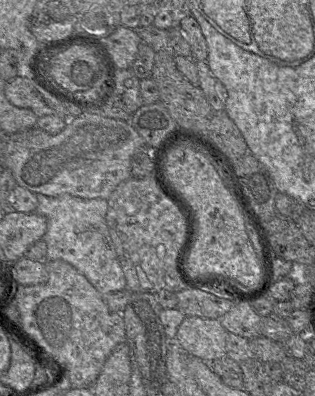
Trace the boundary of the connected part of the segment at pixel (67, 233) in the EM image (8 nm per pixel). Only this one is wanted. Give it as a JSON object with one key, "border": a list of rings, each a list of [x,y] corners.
{"border":[[[35,194],[36,213],[47,219],[47,230],[42,240],[47,245],[46,260],[63,260],[81,273],[100,294],[112,294],[126,289],[126,279],[110,238],[106,214],[108,202],[105,199],[82,199],[63,194],[56,197]]]}

